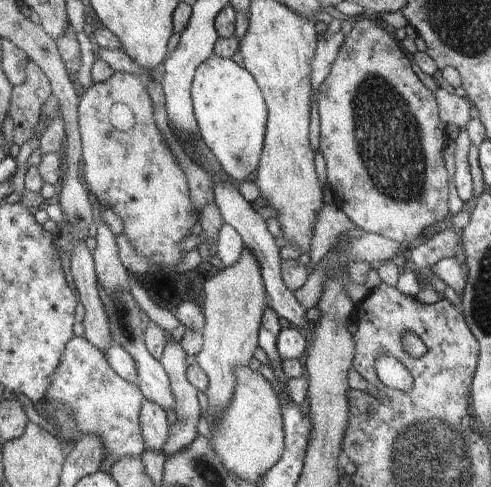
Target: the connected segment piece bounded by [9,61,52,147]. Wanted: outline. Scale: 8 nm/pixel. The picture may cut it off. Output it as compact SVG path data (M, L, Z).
M30 61L25 68L26 80L11 87L9 115L14 123L14 142L22 146L31 138L38 138L34 127L39 123L42 105L51 92L48 78L42 69Z

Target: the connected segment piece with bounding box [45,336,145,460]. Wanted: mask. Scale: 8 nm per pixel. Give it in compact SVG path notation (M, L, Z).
M73 336L65 346L64 354L61 356L60 364L56 367L56 370L53 372L53 375L50 379L50 384L48 390L46 391L46 403L62 403L65 407L69 408L69 415L77 422L77 431L80 436L82 435L96 435L101 443L105 446L106 453L112 454L116 460L123 459L124 457L139 457L144 452L144 443L141 435L141 426L140 426L140 413L142 401L145 399L143 397L142 391L138 386L130 384L127 380L120 378L112 370L112 367L109 366L108 361L105 359L105 356L90 342L87 341L84 337Z

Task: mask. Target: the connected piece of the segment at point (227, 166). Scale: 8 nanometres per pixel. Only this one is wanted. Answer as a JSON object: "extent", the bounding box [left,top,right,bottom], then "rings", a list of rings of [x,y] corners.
{"extent":[191,55,267,184],"rings":[[[213,55],[201,62],[195,70],[191,84],[191,99],[195,112],[195,119],[199,126],[200,138],[216,160],[221,164],[225,174],[237,184],[249,180],[257,170],[263,149],[265,128],[267,125],[267,106],[254,77],[244,68],[237,65],[232,59],[225,59]]]}

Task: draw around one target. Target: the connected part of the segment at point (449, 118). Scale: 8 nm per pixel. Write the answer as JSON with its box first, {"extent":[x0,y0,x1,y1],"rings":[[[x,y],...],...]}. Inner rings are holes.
{"extent":[433,86,472,129],"rings":[[[440,86],[433,92],[433,95],[437,100],[439,117],[445,126],[454,124],[456,128],[465,129],[471,119],[470,107],[472,104],[470,104],[469,100],[448,93],[446,89]]]}

